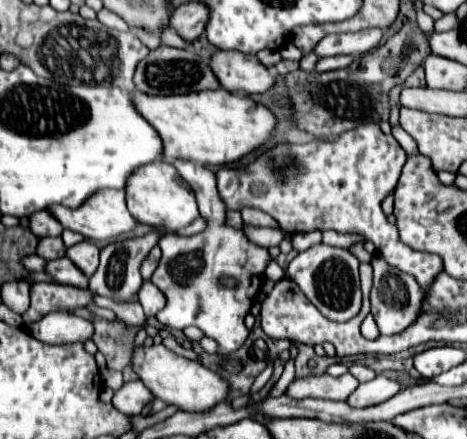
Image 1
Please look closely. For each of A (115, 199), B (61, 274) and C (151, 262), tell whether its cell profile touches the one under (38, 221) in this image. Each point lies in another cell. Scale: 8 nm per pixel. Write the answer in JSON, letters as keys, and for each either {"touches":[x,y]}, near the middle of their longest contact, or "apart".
{"A":{"touches":[56,218]},"B":"apart","C":"apart"}

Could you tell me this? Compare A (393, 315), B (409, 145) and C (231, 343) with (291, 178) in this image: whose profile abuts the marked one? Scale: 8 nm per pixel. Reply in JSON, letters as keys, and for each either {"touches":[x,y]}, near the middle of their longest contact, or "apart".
{"A":{"touches":[401,270]},"B":{"touches":[400,145]},"C":{"touches":[218,191]}}

